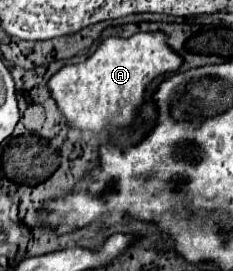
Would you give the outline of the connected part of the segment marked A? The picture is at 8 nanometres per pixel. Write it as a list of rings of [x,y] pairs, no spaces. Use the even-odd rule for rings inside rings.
[[[137,32],[129,38],[109,36],[101,40],[95,54],[91,54],[85,62],[61,66],[53,74],[55,80],[49,78],[47,86],[69,128],[79,130],[101,126],[115,132],[119,128],[129,128],[133,118],[137,118],[145,86],[163,74],[177,72],[181,66],[183,58],[169,46],[163,32]],[[117,104],[119,114],[115,114]]]

